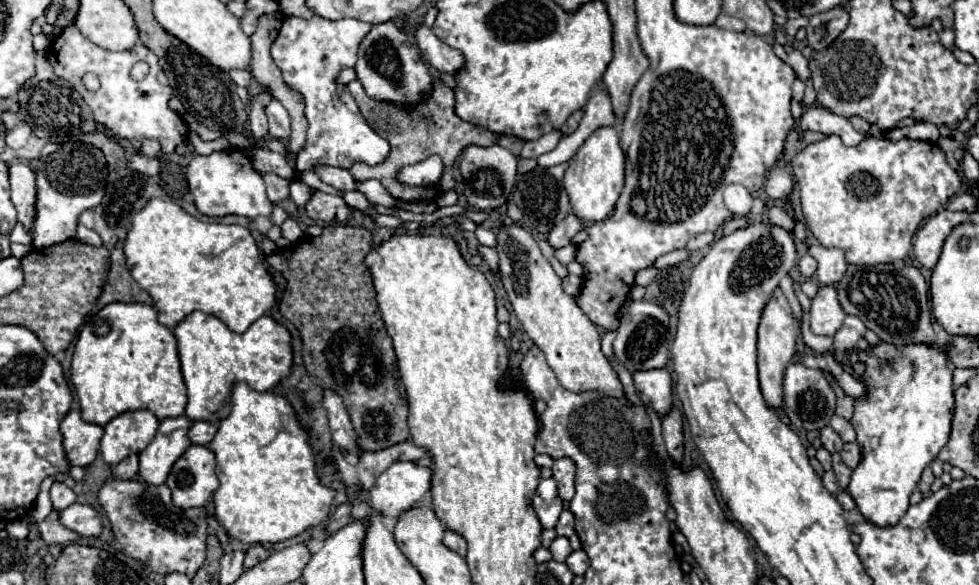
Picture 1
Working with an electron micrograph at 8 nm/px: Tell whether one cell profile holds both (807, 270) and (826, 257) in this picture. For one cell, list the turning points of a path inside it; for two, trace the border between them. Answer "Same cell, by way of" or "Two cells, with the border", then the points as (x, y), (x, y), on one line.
Two cells, with the border (805, 251), (810, 256), (813, 256), (813, 259), (817, 262), (817, 268), (814, 279)

